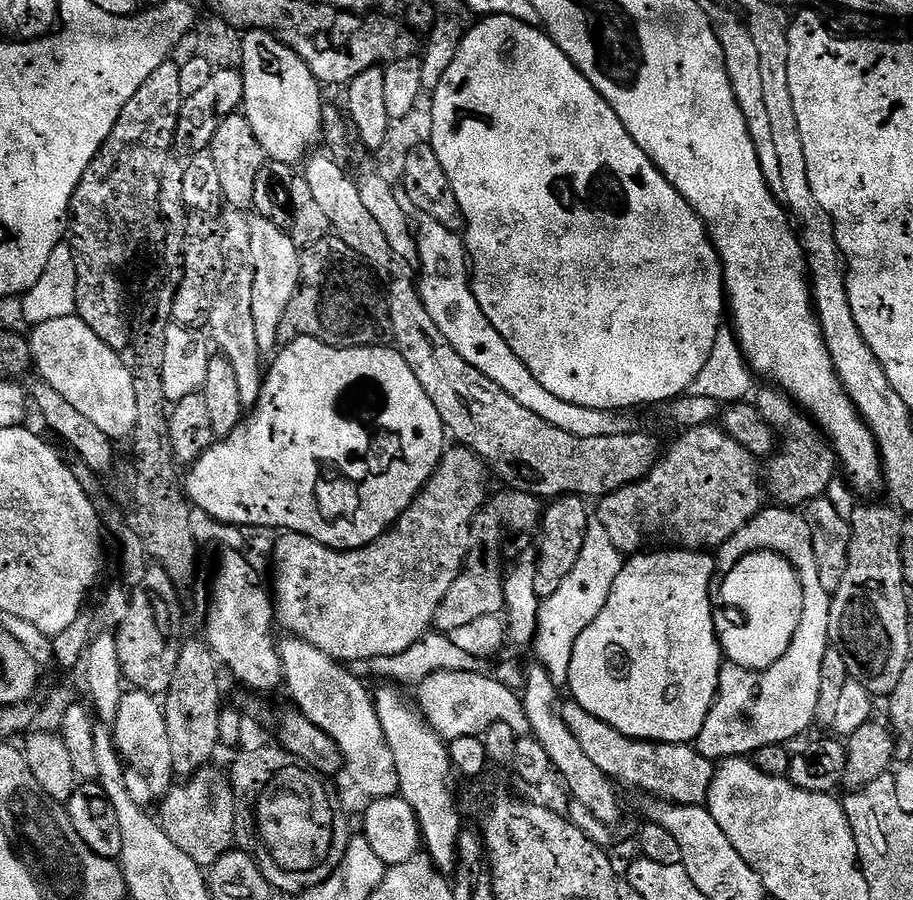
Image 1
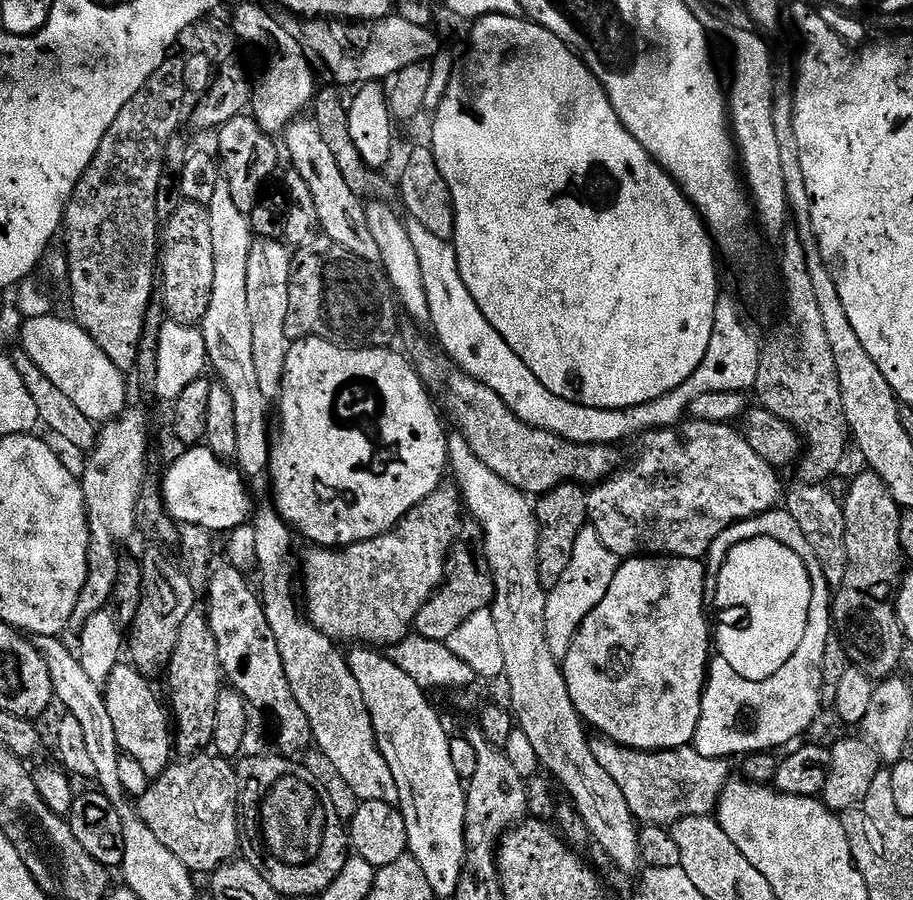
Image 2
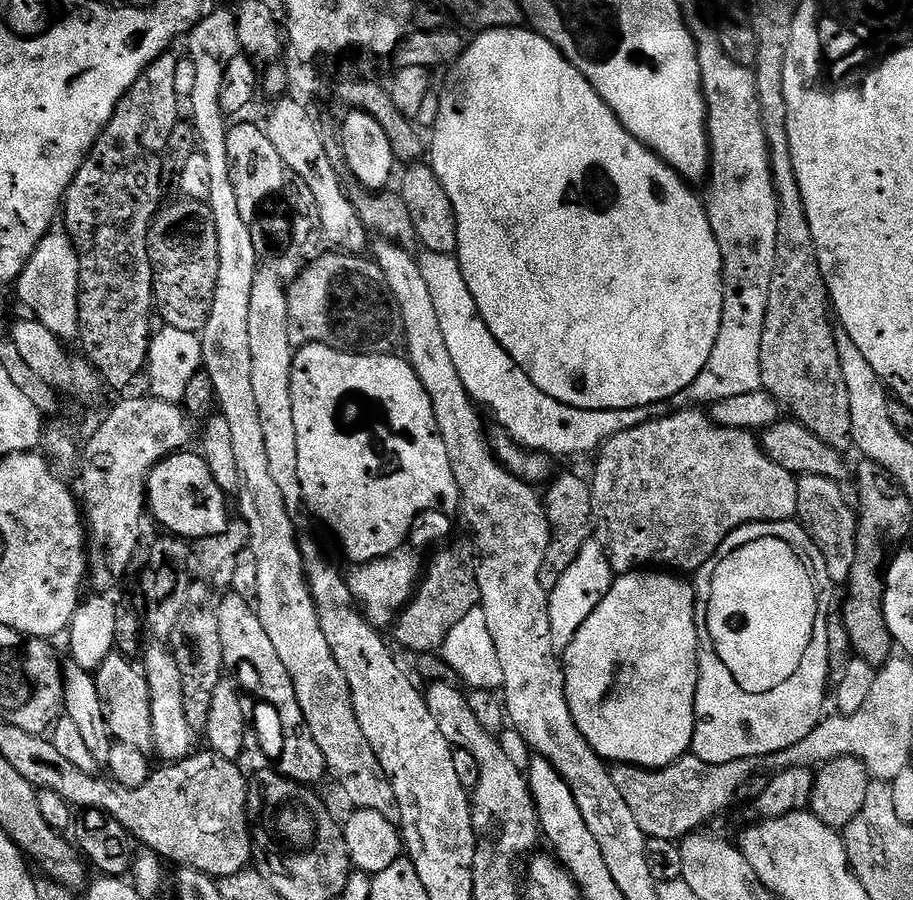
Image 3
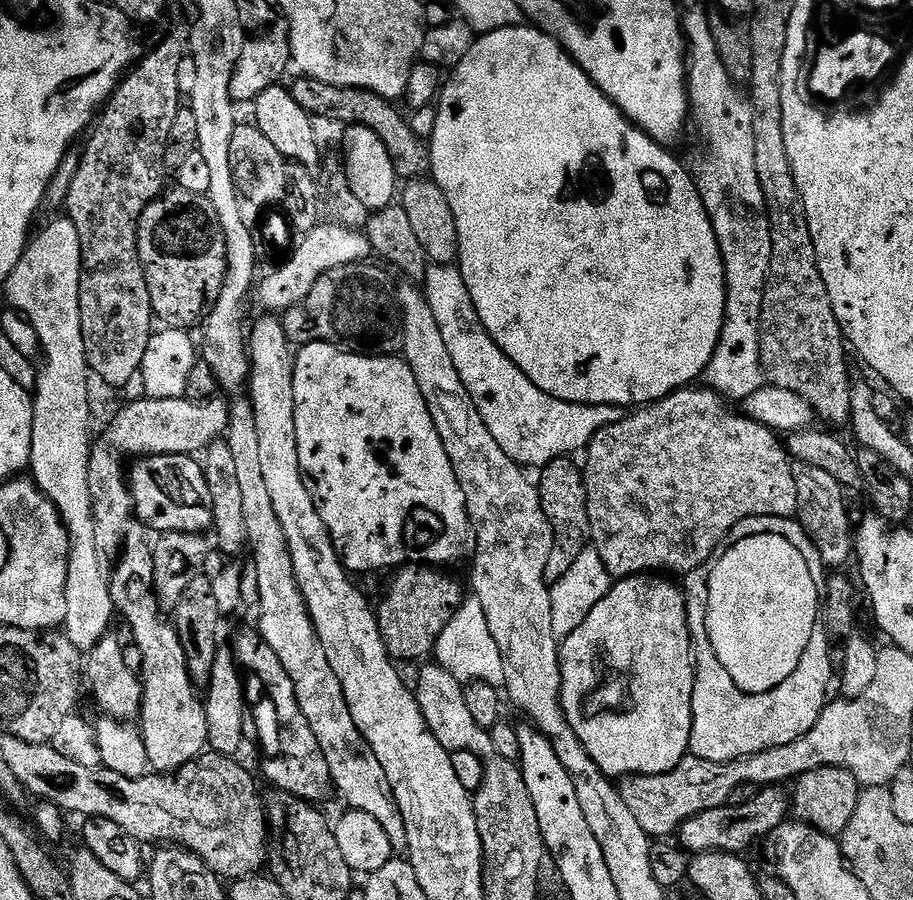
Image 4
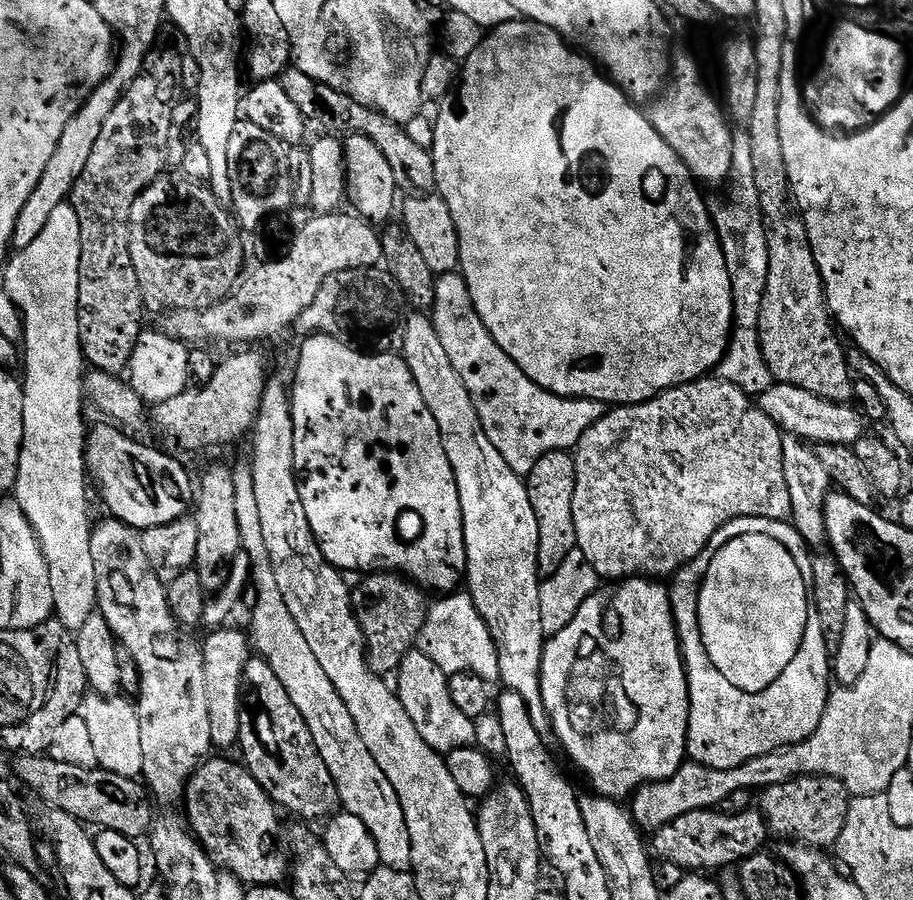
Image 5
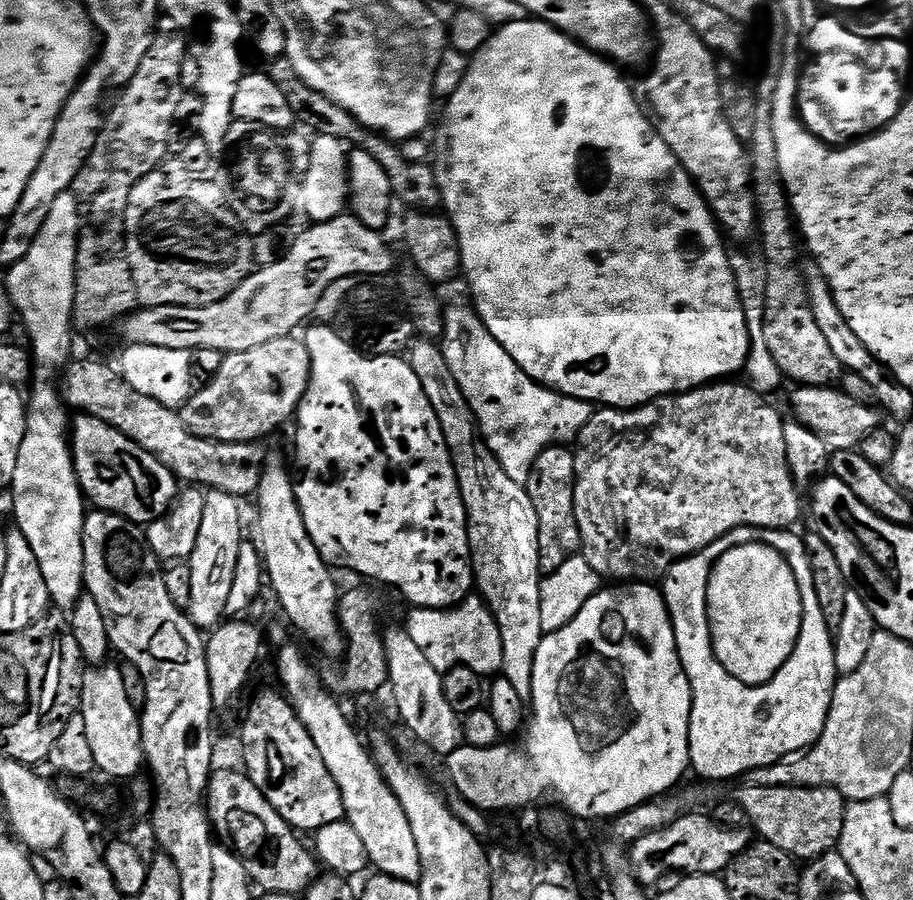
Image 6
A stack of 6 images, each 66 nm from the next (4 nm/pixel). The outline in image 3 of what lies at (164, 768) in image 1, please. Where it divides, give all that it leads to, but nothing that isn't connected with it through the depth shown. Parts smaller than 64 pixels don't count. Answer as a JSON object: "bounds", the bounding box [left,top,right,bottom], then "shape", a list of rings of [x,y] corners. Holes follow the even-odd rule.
{"bounds":[94,654,154,754],"shape":[[[113,654],[106,658],[106,662],[100,668],[96,669],[94,675],[113,741],[134,746],[134,750],[148,754],[153,751],[152,743],[154,742],[150,686],[148,677],[137,665],[135,668],[132,664],[135,663],[129,657]]]}

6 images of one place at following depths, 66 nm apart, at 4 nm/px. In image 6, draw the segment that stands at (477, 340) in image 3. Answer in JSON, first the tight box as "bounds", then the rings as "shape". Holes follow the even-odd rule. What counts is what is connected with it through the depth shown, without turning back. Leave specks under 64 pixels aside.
{"bounds":[442,304,594,485],"shape":[[[465,304],[444,308],[445,330],[442,337],[444,357],[450,366],[450,374],[454,374],[462,394],[466,394],[466,402],[470,402],[474,410],[476,425],[480,428],[486,446],[495,454],[502,470],[506,470],[506,475],[513,482],[527,485],[536,459],[547,448],[571,445],[579,436],[582,426],[590,422],[594,411],[593,405],[586,400],[563,396],[562,393],[539,384],[537,380],[531,380],[518,366],[518,362],[514,362],[514,358],[510,358],[510,354],[506,354],[504,347],[486,330],[475,307]]]}

